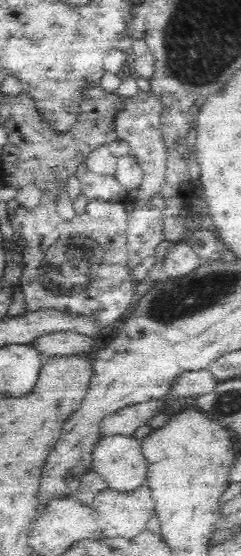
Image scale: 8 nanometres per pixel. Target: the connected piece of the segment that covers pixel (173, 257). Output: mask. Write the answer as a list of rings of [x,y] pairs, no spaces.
[[[177,242],[170,251],[163,262],[162,277],[175,280],[177,278],[187,278],[197,272],[201,260],[191,250],[189,242]]]

